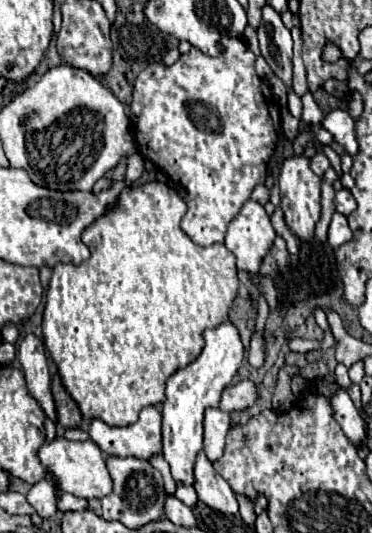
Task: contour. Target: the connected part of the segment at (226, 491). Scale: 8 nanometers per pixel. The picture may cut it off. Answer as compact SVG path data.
M204 452L196 456L196 466L194 466L194 488L198 498L208 504L210 508L218 510L225 515L236 515L239 511L238 502L234 498L232 488L228 482L216 474L212 468L212 462L206 458Z

